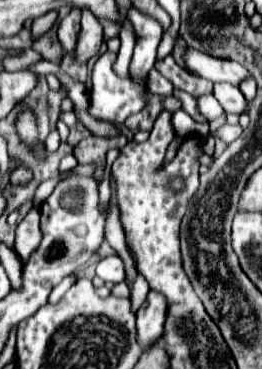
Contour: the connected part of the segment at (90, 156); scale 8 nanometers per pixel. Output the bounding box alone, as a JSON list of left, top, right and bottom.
[73,136,127,184]

